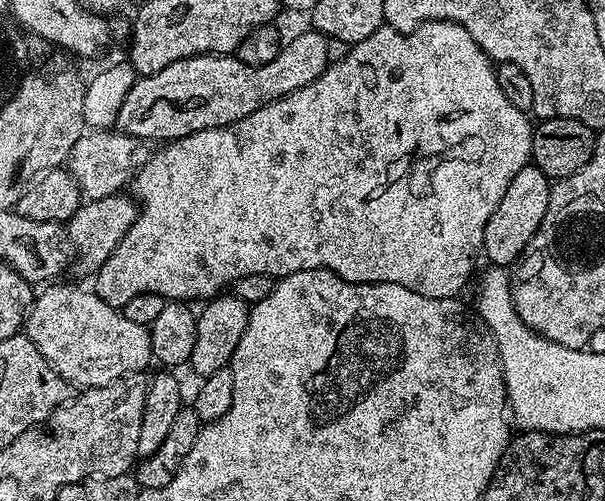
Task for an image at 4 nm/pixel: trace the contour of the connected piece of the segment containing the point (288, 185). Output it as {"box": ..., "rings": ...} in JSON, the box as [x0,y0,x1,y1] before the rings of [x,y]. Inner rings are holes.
{"box":[93,20,532,310],"rings":[[[430,20],[411,32],[398,32],[384,26],[369,34],[369,38],[350,45],[346,52],[347,57],[336,59],[321,78],[285,98],[261,106],[261,110],[253,110],[249,118],[241,118],[241,122],[224,128],[201,130],[156,147],[133,181],[139,216],[113,254],[109,254],[107,261],[94,273],[93,291],[106,304],[121,310],[142,292],[161,294],[171,302],[191,302],[198,292],[203,298],[214,298],[249,274],[282,278],[301,270],[327,268],[354,284],[400,284],[429,298],[458,297],[475,268],[475,259],[480,259],[489,214],[497,210],[497,202],[501,202],[501,194],[505,194],[505,186],[509,186],[513,174],[530,161],[532,121],[527,121],[528,113],[517,110],[513,102],[505,99],[501,86],[497,86],[495,64],[485,50],[473,42],[473,34],[460,24]]]}

